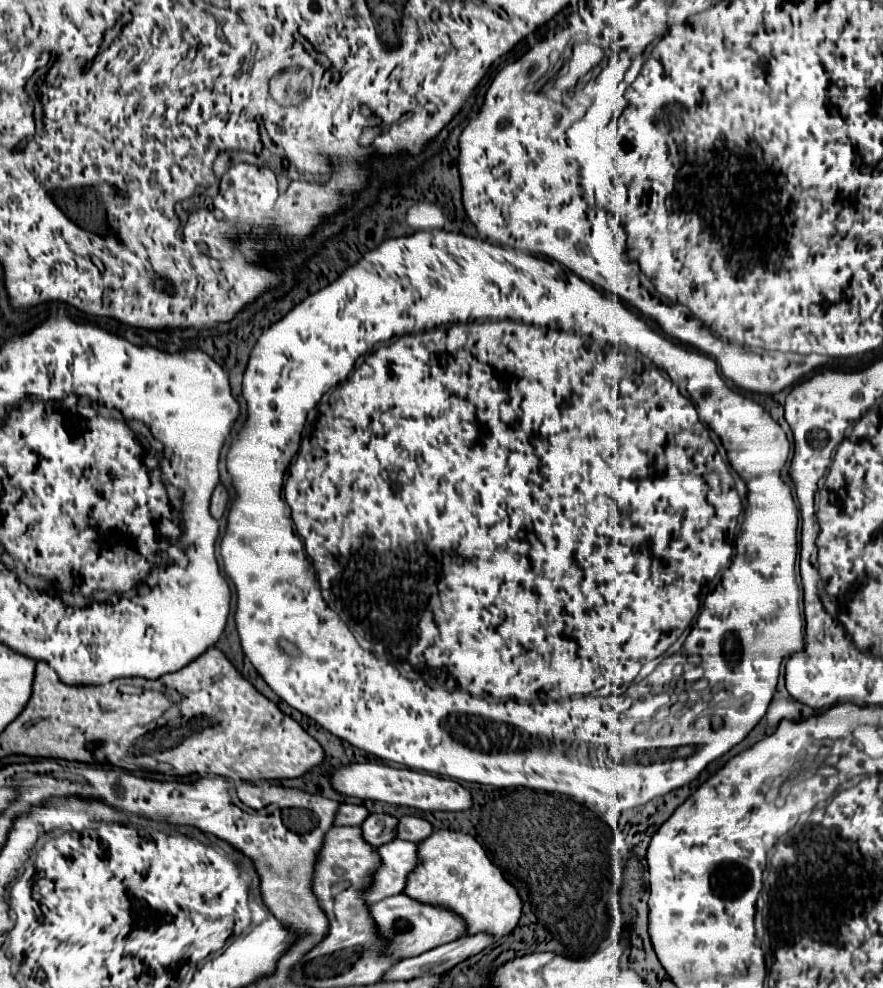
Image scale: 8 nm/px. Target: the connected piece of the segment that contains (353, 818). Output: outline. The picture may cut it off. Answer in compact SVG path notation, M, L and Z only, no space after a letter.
M340 804L334 816L334 826L360 826L366 820L368 812L364 806Z

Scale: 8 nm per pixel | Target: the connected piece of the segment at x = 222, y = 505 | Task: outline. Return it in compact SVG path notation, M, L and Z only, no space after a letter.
M218 486L210 498L210 514L220 520L224 510L226 510L226 504L228 504L228 492L224 486Z

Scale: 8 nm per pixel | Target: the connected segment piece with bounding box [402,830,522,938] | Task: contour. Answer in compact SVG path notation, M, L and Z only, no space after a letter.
M436 830L416 844L416 848L420 864L412 870L412 876L408 876L408 884L402 894L422 904L442 906L456 912L462 920L466 920L464 936L484 932L494 938L502 938L516 928L522 910L520 896L470 834Z

